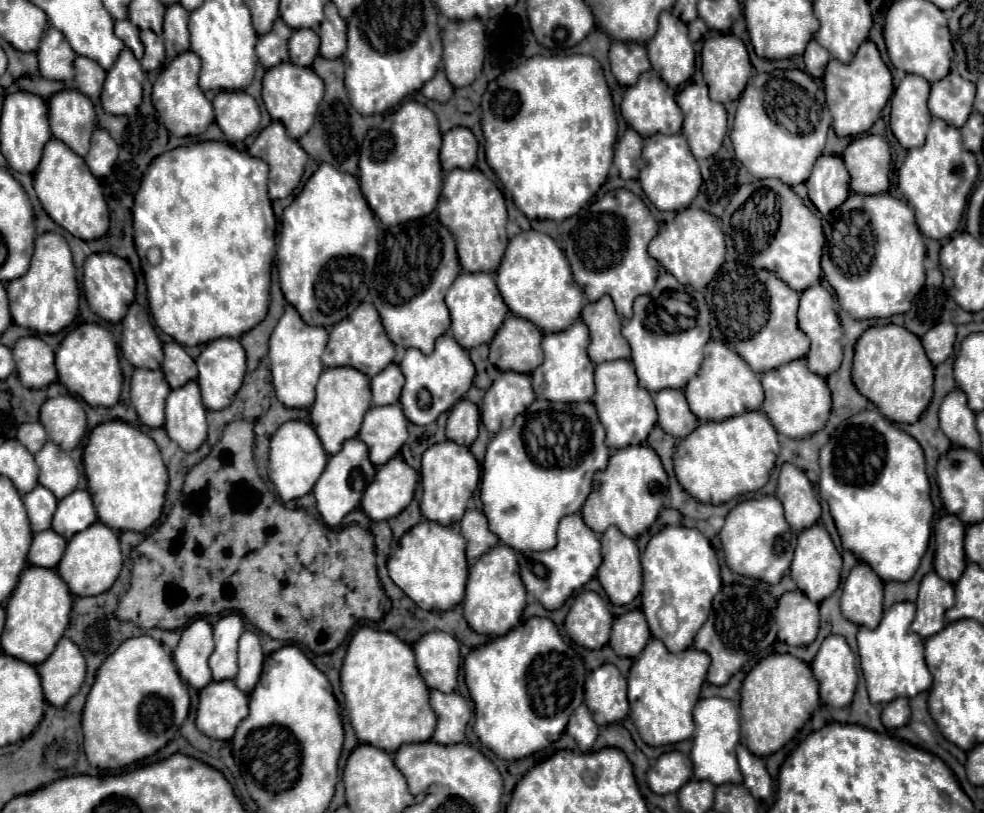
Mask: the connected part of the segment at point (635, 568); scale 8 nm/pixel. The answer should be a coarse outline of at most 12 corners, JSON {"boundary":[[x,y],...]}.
{"boundary":[[619,528],[601,534],[597,578],[613,604],[641,592],[635,540]]}

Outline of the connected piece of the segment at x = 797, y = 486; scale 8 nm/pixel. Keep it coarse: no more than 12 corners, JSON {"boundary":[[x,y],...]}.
{"boundary":[[783,464],[777,498],[795,532],[813,526],[821,504],[805,472]]}

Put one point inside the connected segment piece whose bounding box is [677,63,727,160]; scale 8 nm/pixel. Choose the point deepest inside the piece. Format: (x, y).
(705, 126)

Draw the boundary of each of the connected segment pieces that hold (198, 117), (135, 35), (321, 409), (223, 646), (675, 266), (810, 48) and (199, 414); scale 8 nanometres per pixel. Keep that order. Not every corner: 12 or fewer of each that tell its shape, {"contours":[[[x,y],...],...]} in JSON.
{"contours":[[[175,56],[153,84],[153,106],[175,136],[215,120],[199,88],[201,58]],[[129,20],[115,22],[115,36],[141,60],[139,28]],[[327,368],[311,426],[329,454],[357,436],[369,378]],[[223,616],[209,658],[213,680],[237,676],[237,642],[243,620]],[[679,212],[649,256],[703,290],[725,262],[713,214]],[[815,40],[803,54],[805,70],[813,78],[823,78],[829,52]],[[197,382],[171,390],[163,428],[185,452],[207,440]]]}

